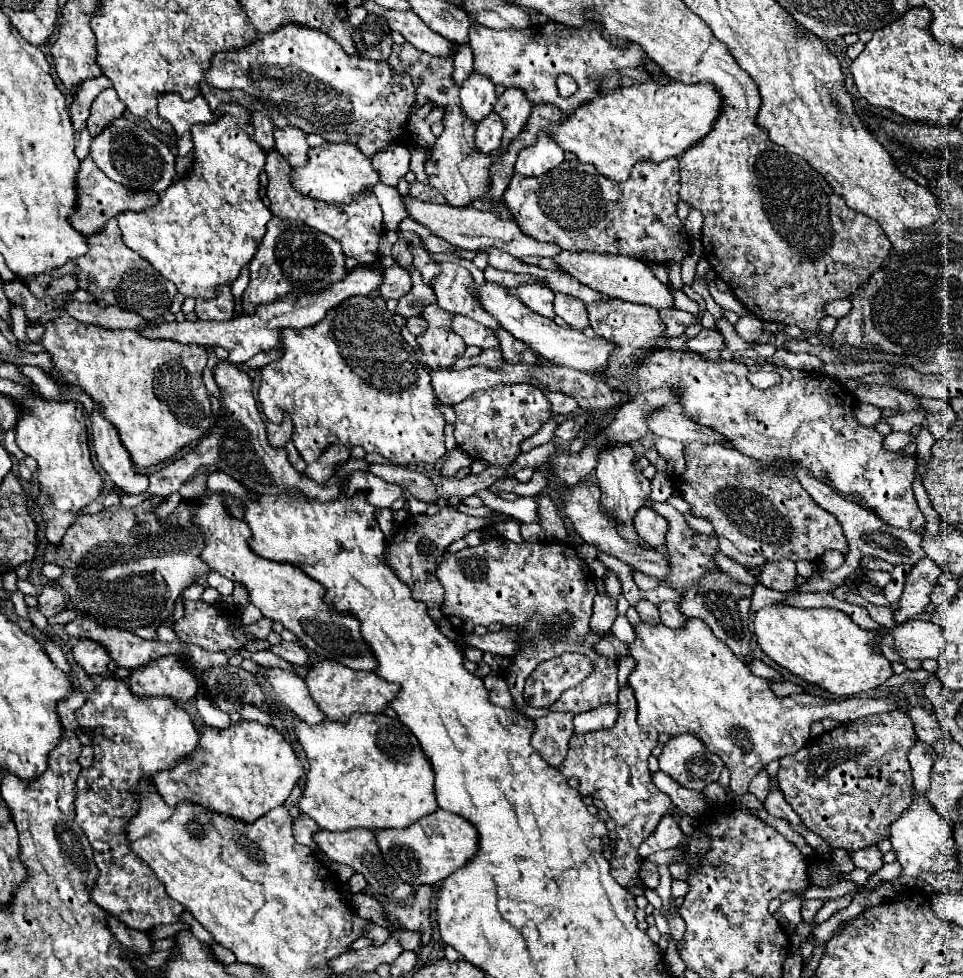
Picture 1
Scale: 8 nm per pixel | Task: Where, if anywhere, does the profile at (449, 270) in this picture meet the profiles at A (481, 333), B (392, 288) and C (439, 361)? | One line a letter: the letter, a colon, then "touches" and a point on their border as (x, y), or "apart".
A: touches (475, 320)
B: apart
C: touches (442, 308)

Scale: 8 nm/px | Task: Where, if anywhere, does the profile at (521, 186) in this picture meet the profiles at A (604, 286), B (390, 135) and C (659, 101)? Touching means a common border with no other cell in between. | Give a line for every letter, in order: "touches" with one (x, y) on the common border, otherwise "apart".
A: touches (607, 254)
B: apart
C: touches (630, 172)

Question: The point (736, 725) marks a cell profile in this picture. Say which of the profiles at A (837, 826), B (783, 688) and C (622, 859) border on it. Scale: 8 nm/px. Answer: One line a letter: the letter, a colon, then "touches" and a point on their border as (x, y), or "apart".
A: touches (869, 715)
B: touches (779, 695)
C: touches (637, 711)

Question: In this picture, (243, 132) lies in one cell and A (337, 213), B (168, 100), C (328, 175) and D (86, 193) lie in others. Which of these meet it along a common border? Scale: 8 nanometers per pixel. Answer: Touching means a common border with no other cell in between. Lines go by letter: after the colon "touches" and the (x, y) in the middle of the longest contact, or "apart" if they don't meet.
A: touches (265, 162)
B: touches (198, 124)
C: apart
D: touches (139, 211)

